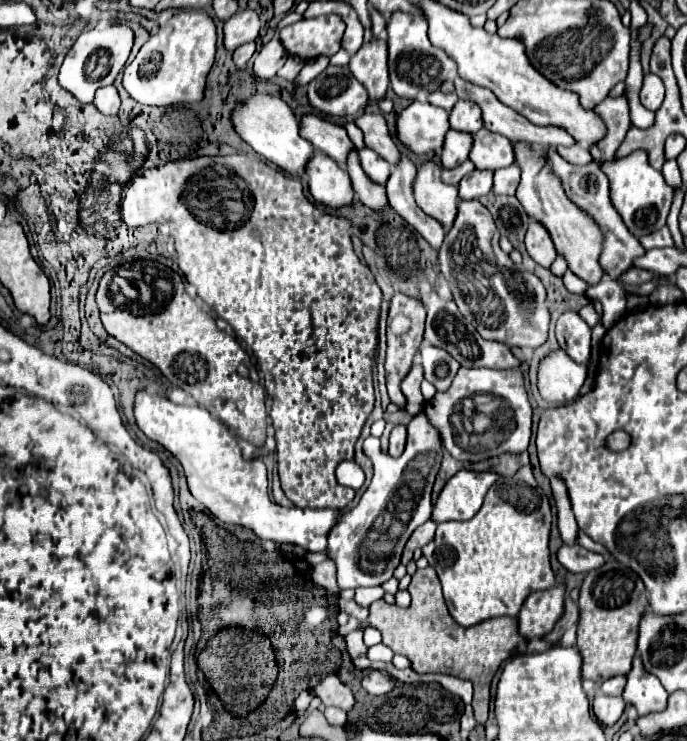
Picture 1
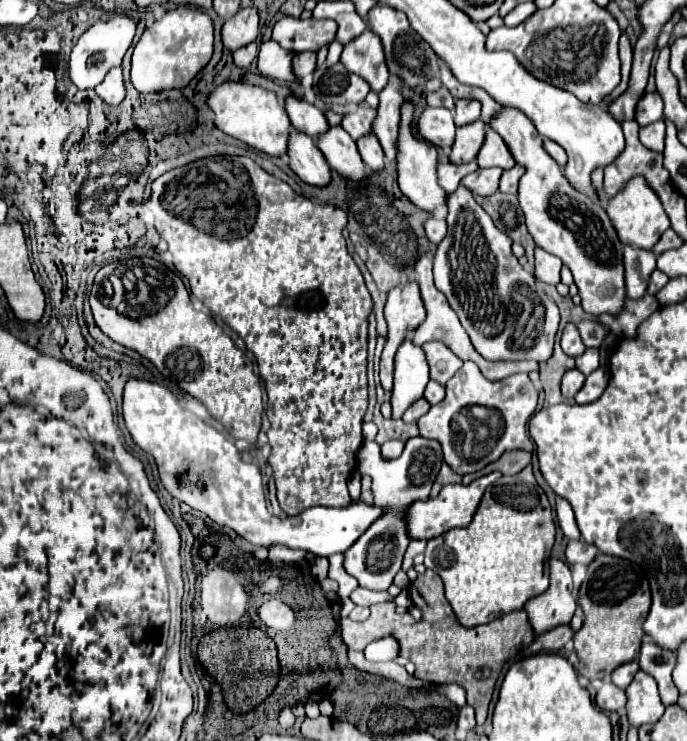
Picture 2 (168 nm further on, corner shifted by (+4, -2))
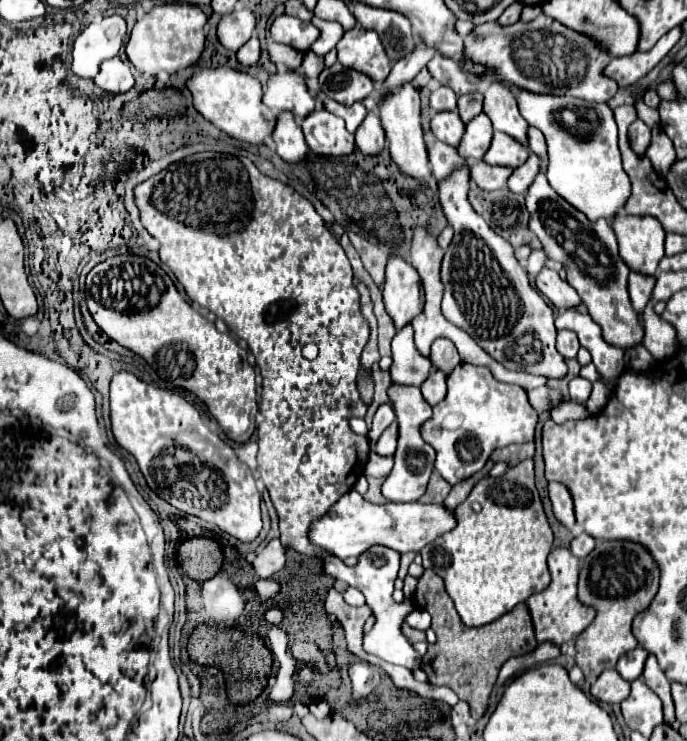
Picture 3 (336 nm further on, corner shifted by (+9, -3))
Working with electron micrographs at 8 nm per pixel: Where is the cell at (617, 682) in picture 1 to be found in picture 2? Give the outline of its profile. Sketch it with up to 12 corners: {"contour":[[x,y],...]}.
{"contour":[[638,662],[618,666],[610,680],[626,688],[638,672]]}

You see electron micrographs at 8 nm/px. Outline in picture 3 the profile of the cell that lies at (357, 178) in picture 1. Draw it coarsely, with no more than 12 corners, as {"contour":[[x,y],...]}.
{"contour":[[315,109],[301,123],[311,151],[325,157],[355,149],[345,121]]}

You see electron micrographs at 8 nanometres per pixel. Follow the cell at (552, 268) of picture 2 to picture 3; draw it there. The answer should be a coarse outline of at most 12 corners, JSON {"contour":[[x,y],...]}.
{"contour":[[543,269],[537,289],[557,307],[573,309],[581,297],[559,277]]}

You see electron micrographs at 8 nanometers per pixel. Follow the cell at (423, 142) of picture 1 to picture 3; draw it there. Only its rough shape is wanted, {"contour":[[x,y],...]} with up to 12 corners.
{"contour":[[457,111],[433,117],[431,131],[437,139],[457,147],[465,123]]}

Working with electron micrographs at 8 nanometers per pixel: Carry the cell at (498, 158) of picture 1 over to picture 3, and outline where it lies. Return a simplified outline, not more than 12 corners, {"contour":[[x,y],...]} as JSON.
{"contour":[[495,131],[485,161],[519,167],[529,149],[513,137]]}

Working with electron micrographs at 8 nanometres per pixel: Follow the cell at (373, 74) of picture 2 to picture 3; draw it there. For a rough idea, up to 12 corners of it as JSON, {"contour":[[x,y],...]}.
{"contour":[[345,31],[337,43],[341,65],[377,83],[391,63],[377,33]]}

